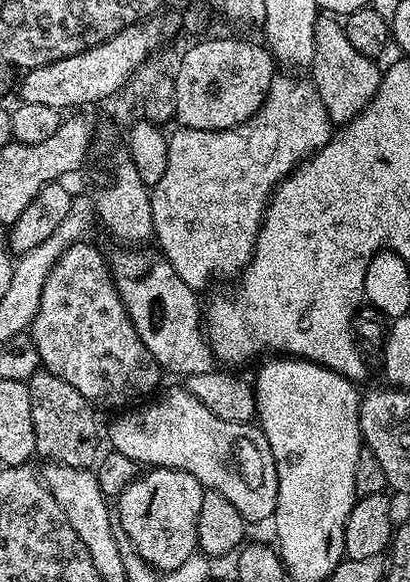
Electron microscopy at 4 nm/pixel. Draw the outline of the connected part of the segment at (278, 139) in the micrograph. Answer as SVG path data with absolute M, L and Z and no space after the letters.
M275 77L269 84L262 108L245 124L232 130L189 130L179 128L167 140L167 163L161 180L150 187L153 208L153 235L158 249L173 264L173 272L197 292L203 292L207 282L218 274L242 275L255 251L255 238L263 214L275 187L303 161L319 150L333 133L331 117L321 104L317 88L307 80L294 82L291 78Z

